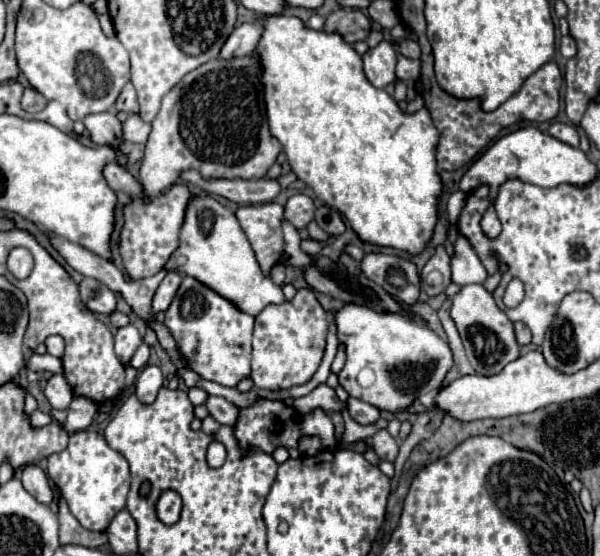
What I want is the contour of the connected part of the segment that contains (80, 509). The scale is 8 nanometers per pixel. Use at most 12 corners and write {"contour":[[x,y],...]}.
{"contour":[[77,431],[47,465],[71,513],[105,531],[125,507],[129,463]]}

